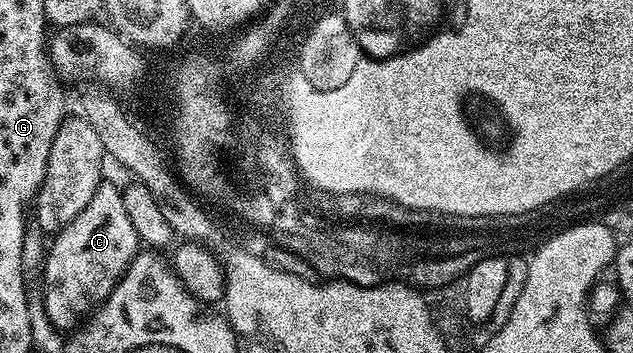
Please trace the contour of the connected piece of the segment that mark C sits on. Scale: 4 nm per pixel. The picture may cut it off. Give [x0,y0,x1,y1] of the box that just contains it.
[42,180,141,332]

